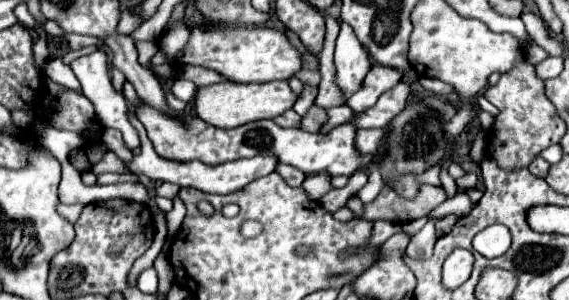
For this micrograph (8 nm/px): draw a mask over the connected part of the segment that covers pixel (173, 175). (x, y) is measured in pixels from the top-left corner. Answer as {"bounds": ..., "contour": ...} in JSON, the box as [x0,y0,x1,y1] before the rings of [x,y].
{"bounds":[127,114,277,194],"contour":[[[131,114],[133,118],[133,126],[137,128],[139,132],[139,138],[141,138],[141,154],[135,154],[131,162],[127,162],[127,170],[131,174],[137,174],[137,176],[145,176],[153,182],[161,180],[161,182],[181,182],[181,186],[193,186],[197,190],[205,190],[205,192],[211,192],[211,194],[229,194],[233,190],[241,190],[243,186],[247,186],[251,180],[257,180],[261,176],[269,176],[277,170],[277,156],[253,156],[253,158],[239,158],[239,160],[231,160],[231,162],[225,162],[225,164],[217,164],[217,166],[211,166],[211,164],[205,164],[201,160],[191,160],[191,162],[177,162],[177,160],[167,160],[163,156],[159,156],[151,144],[151,140],[147,138],[145,134],[145,128],[143,124],[135,118],[135,114]]]}

